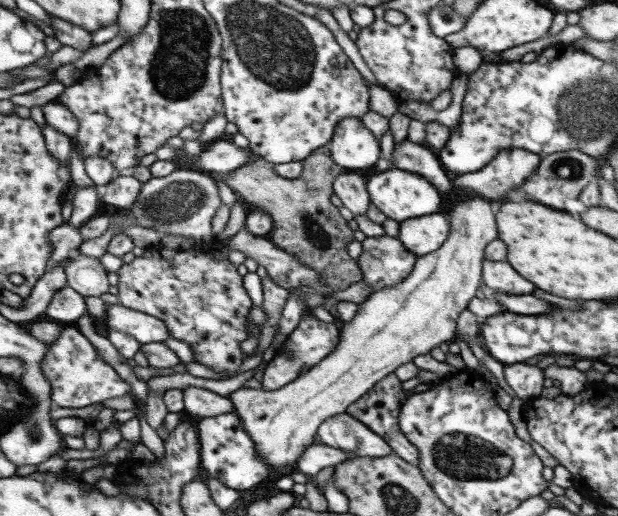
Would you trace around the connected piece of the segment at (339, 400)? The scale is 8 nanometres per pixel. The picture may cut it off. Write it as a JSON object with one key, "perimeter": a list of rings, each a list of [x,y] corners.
{"perimeter":[[[471,199],[471,201],[463,201],[461,203],[456,203],[450,210],[445,214],[445,218],[448,220],[448,236],[445,241],[438,247],[437,250],[427,253],[425,255],[416,256],[416,261],[411,269],[411,272],[403,281],[392,285],[391,287],[384,287],[383,289],[373,290],[363,302],[357,305],[357,310],[353,318],[347,323],[338,323],[338,342],[335,349],[326,355],[319,363],[316,363],[311,369],[299,374],[297,379],[287,383],[283,387],[276,389],[275,391],[263,391],[258,389],[249,388],[238,388],[231,392],[227,397],[231,401],[234,414],[240,419],[241,425],[244,427],[245,433],[249,436],[249,439],[253,442],[254,448],[256,449],[256,454],[264,459],[266,466],[268,467],[269,473],[272,474],[271,478],[274,478],[274,473],[283,469],[283,467],[289,467],[297,461],[301,452],[307,447],[311,442],[313,442],[312,437],[316,433],[318,425],[329,417],[339,415],[345,412],[345,409],[351,405],[351,403],[357,402],[357,399],[361,397],[364,393],[369,391],[370,387],[373,387],[374,383],[377,383],[382,377],[391,375],[392,371],[399,367],[402,363],[409,363],[413,357],[417,355],[425,355],[429,350],[434,347],[438,347],[439,344],[444,342],[449,343],[455,340],[457,335],[456,331],[456,319],[457,316],[466,309],[467,302],[476,296],[476,291],[478,290],[481,281],[481,267],[484,260],[484,249],[487,243],[497,239],[497,229],[495,229],[495,221],[493,221],[493,213],[491,213],[491,207],[487,201],[483,199]]]}

